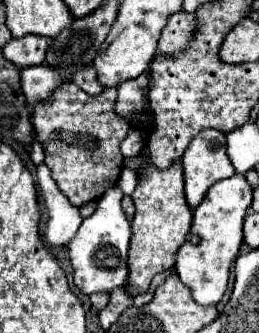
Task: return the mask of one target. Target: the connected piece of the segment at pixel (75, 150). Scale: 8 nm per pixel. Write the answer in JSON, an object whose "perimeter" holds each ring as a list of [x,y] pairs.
{"perimeter":[[[63,84],[49,100],[35,106],[31,122],[43,146],[45,164],[49,166],[59,190],[77,208],[87,202],[97,202],[117,184],[123,170],[121,142],[131,126],[113,114],[115,100],[115,88],[105,88],[101,94],[89,96],[75,84]]]}

